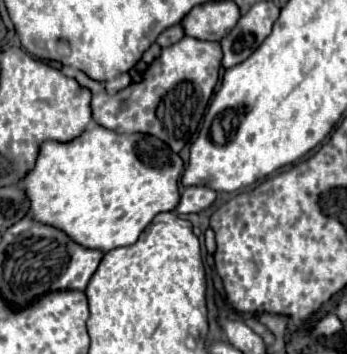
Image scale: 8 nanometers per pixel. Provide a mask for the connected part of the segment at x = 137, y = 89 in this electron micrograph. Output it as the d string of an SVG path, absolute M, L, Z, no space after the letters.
M185 36L181 42L163 48L159 60L155 60L143 74L141 84L129 84L117 94L109 94L105 85L89 80L85 73L73 67L63 66L64 75L74 78L91 91L91 112L99 126L113 132L141 132L161 138L173 152L181 152L185 144L197 132L197 126L207 110L209 98L215 90L221 70L221 44L203 42Z

